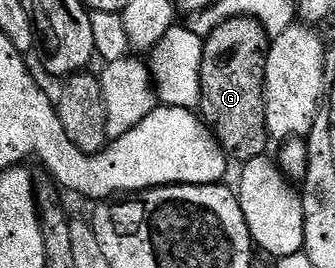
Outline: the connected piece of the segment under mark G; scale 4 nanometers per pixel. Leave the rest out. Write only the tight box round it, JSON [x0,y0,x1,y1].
[200,18,272,164]

